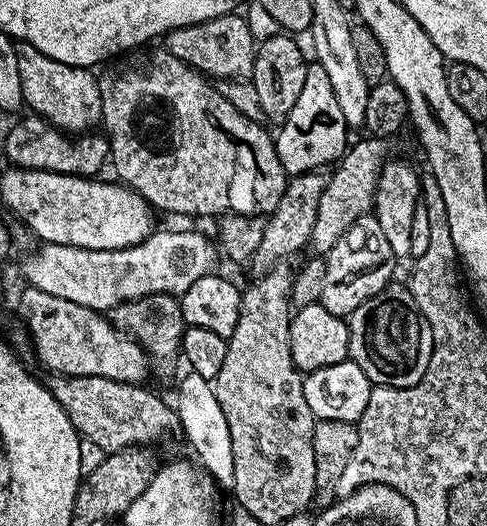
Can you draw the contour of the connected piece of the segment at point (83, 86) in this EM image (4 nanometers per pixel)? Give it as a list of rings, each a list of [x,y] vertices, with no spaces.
[[[17,42],[17,59],[19,60],[19,80],[23,80],[24,105],[30,106],[32,113],[48,120],[50,126],[58,126],[74,136],[94,129],[93,125],[101,122],[101,83],[92,69],[83,66],[63,64],[59,60],[51,60],[51,56],[43,56],[39,48],[26,42]]]

